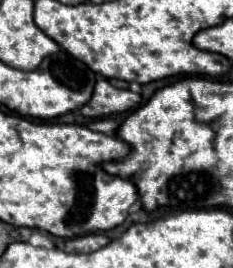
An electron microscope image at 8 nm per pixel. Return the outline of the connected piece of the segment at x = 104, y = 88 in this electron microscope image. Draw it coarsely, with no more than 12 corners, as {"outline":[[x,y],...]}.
{"outline":[[97,81],[81,109],[89,119],[133,111],[141,95]]}

